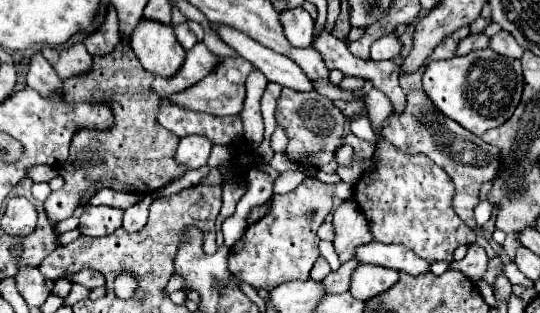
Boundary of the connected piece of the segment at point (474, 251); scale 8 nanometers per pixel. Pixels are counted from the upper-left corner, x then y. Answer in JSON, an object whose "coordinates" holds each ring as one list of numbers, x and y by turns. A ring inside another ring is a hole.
{"coordinates":[[470,244,470,246,468,246,468,254,464,256,464,260,452,264,454,270,460,270,460,272,466,274,472,282,478,282,478,280,484,278,486,266,488,266,486,250,480,248,478,244]]}

